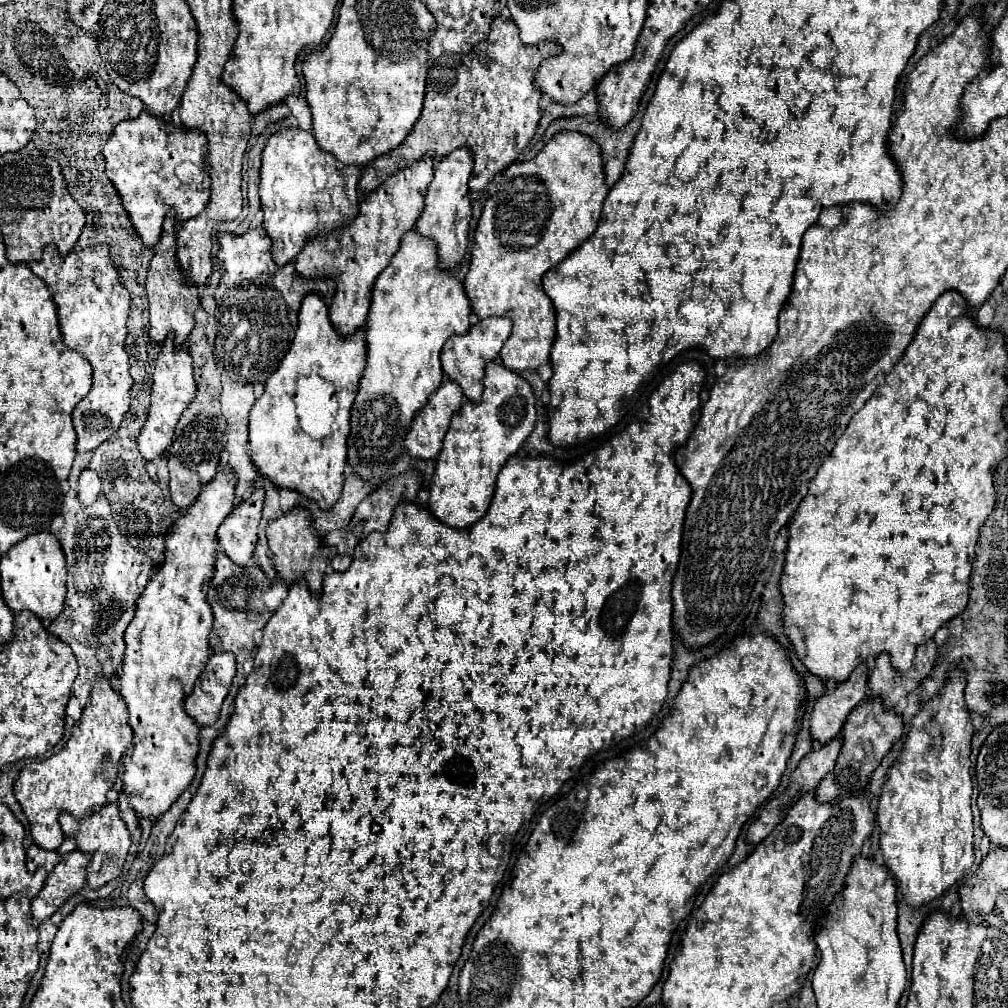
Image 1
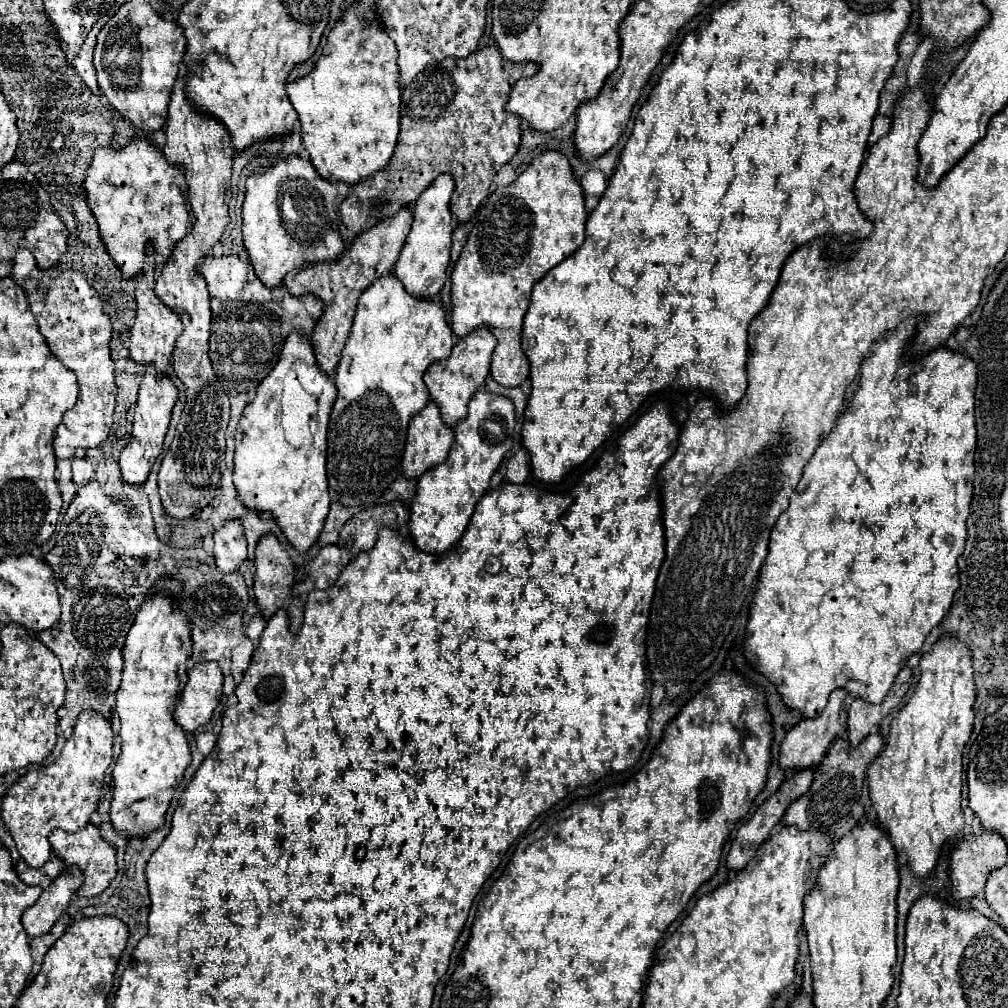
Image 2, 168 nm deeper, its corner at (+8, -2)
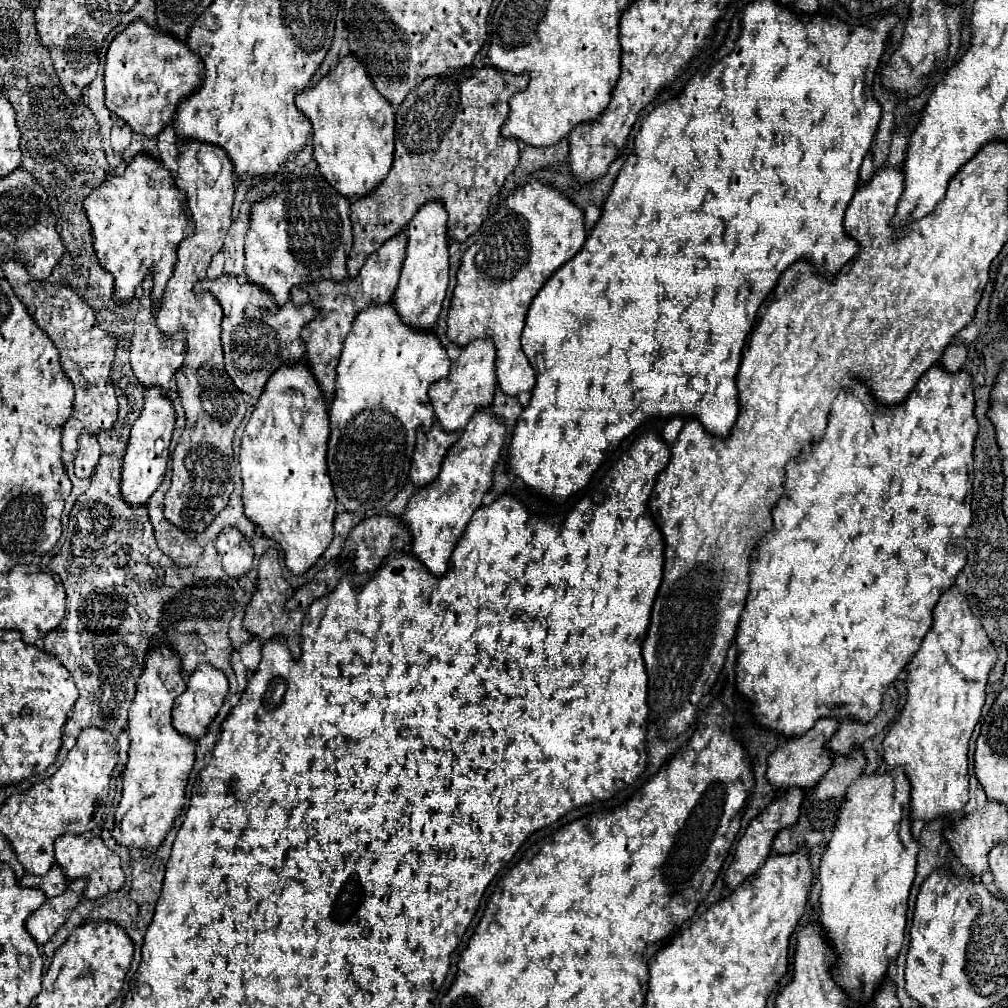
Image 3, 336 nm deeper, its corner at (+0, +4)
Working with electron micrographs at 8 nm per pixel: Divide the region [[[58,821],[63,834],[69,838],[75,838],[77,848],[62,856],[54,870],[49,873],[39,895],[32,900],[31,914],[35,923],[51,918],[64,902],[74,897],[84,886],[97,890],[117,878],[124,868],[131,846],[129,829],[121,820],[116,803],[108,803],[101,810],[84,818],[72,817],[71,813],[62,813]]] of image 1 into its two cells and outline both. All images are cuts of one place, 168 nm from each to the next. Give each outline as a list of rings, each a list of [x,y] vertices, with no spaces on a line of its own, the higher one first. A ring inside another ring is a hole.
[[[108,803],[101,810],[84,818],[72,817],[71,813],[62,813],[58,821],[63,834],[69,838],[75,838],[76,849],[90,857],[86,886],[97,890],[121,874],[132,840],[129,829],[121,820],[116,803]]]
[[[77,849],[62,856],[39,895],[32,900],[31,914],[35,923],[47,921],[64,902],[86,886],[89,861],[90,857]]]

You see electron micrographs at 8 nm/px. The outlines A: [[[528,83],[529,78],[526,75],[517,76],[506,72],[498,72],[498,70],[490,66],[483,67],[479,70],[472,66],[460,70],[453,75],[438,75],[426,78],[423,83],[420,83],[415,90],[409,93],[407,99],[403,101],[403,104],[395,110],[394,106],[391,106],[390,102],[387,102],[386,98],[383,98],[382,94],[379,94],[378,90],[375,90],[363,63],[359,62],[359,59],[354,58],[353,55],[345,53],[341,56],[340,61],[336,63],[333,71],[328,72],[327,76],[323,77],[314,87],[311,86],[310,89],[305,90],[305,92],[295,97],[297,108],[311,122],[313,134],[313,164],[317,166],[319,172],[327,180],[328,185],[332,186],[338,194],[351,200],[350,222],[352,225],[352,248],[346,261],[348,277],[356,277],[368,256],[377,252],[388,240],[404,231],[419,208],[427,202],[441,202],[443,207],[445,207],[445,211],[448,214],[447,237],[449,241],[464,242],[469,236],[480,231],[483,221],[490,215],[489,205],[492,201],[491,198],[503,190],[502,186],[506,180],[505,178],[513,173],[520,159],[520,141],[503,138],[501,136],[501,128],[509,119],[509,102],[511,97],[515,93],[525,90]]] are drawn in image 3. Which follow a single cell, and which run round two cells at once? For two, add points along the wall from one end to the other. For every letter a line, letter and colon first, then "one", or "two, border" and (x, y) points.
A: two, border (395, 110), (393, 112), (393, 157), (388, 173), (367, 195), (356, 196), (351, 200)

